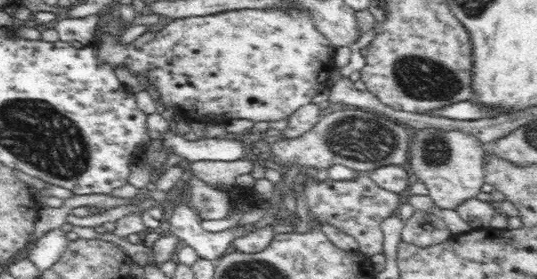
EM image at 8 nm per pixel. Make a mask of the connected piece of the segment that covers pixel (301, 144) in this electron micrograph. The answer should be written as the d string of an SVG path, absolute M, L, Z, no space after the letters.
M357 106L351 109L339 109L323 116L308 132L296 138L280 137L271 145L270 152L276 156L276 162L298 164L327 170L332 164L342 164L354 171L371 171L388 164L404 164L410 157L409 144L411 133L408 127Z

